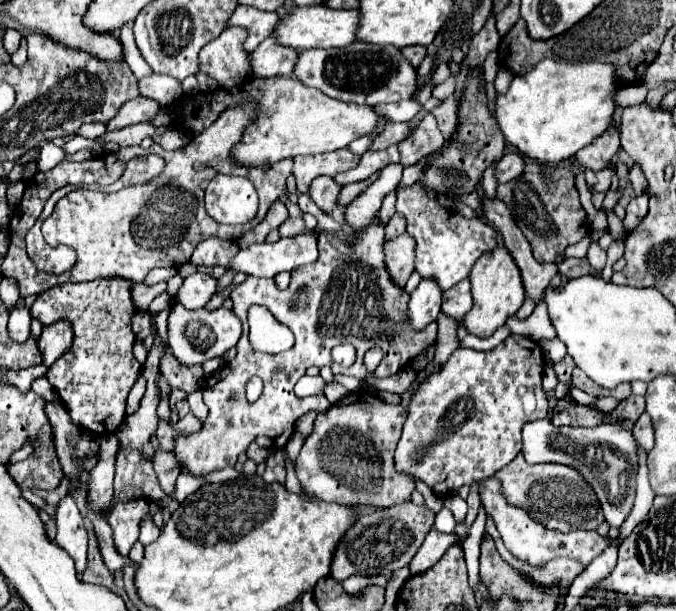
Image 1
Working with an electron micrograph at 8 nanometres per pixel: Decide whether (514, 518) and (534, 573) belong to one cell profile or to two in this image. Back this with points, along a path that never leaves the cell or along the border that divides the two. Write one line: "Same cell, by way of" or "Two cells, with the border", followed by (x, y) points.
Two cells, with the border (487, 515), (493, 518), (496, 528), (504, 541), (504, 546), (514, 556), (529, 562), (533, 567), (538, 567), (555, 560), (555, 557), (571, 558)

